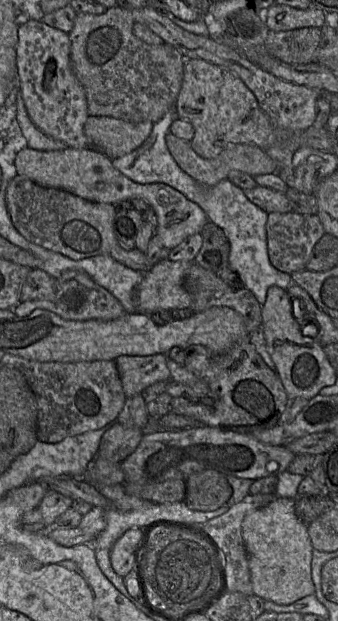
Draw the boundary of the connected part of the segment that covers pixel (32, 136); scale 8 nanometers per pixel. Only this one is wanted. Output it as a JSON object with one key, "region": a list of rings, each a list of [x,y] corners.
{"region":[[[20,91],[16,96],[16,120],[26,139],[27,147],[40,151],[63,150],[68,147],[65,143],[45,135],[33,124],[27,114]]]}

